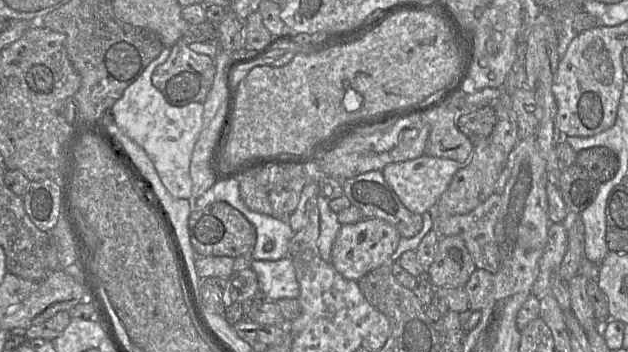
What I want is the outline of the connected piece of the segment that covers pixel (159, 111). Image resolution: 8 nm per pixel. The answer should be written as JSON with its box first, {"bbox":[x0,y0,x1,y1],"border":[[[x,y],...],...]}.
{"bbox":[111,48,204,199],"border":[[[164,48],[143,73],[124,90],[111,109],[114,123],[126,136],[145,150],[170,194],[175,198],[189,199],[192,195],[190,162],[202,129],[204,105],[200,102],[190,102],[183,107],[172,106],[154,87],[151,80],[153,71],[167,60],[169,54],[170,48]]]}

